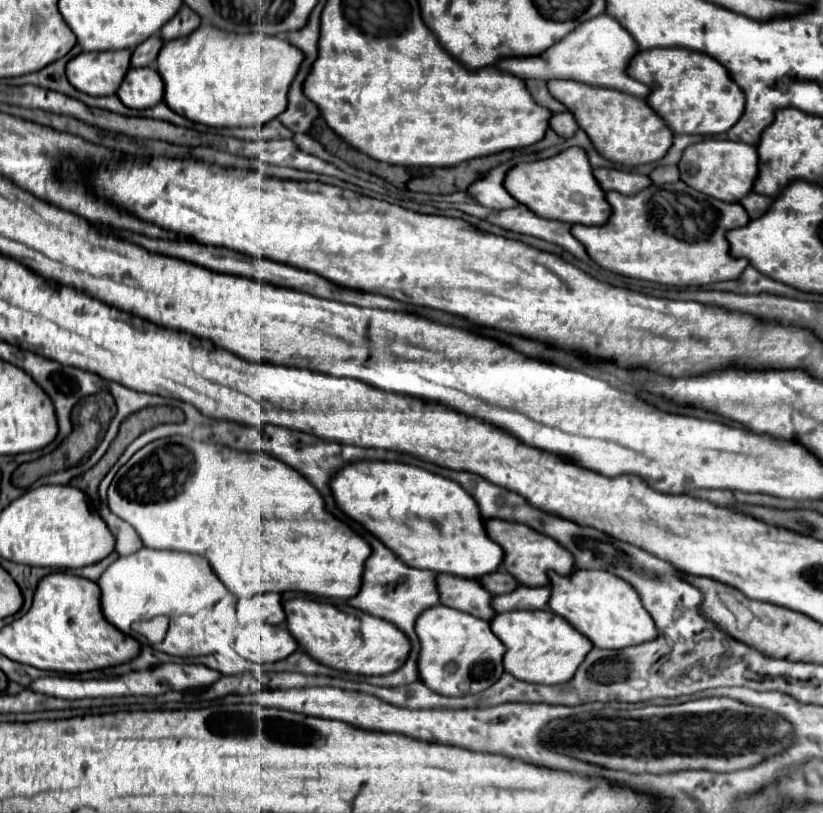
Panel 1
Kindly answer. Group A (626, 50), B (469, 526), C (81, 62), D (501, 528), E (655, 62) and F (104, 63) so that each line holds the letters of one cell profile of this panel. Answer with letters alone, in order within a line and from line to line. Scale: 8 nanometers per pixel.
A
B
C F
D
E

